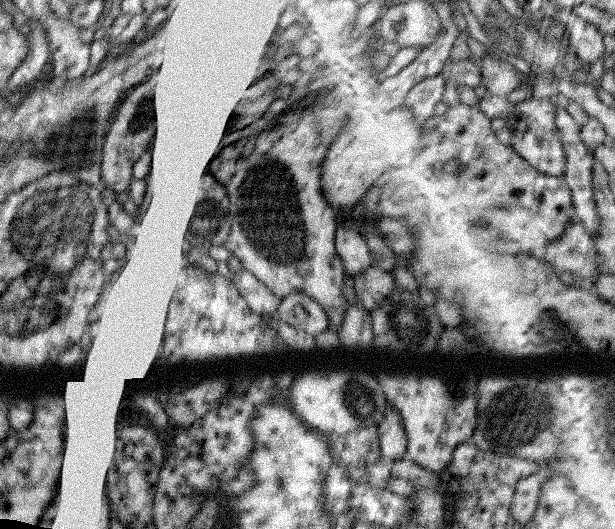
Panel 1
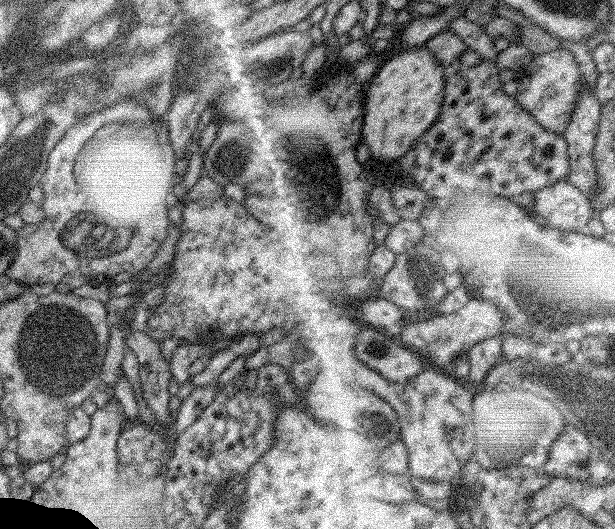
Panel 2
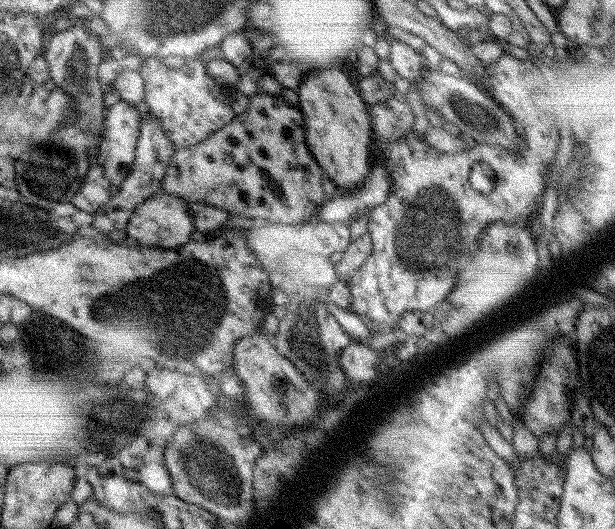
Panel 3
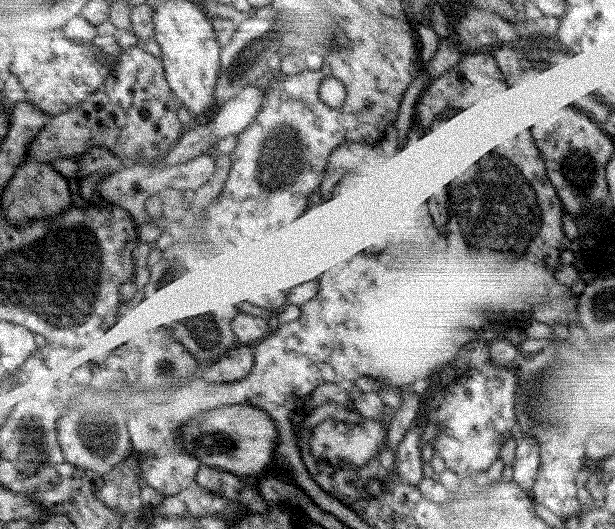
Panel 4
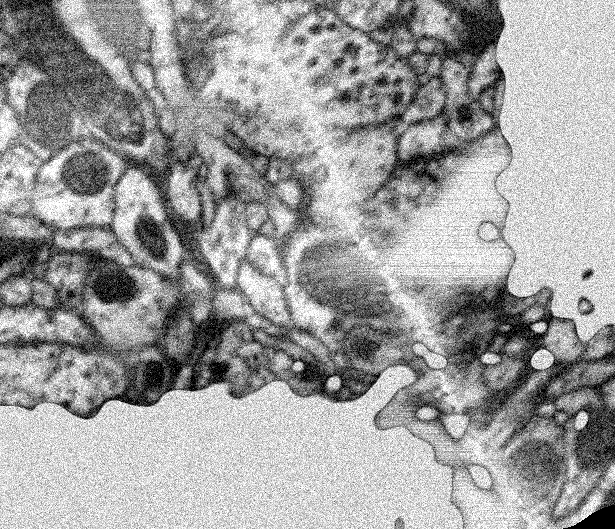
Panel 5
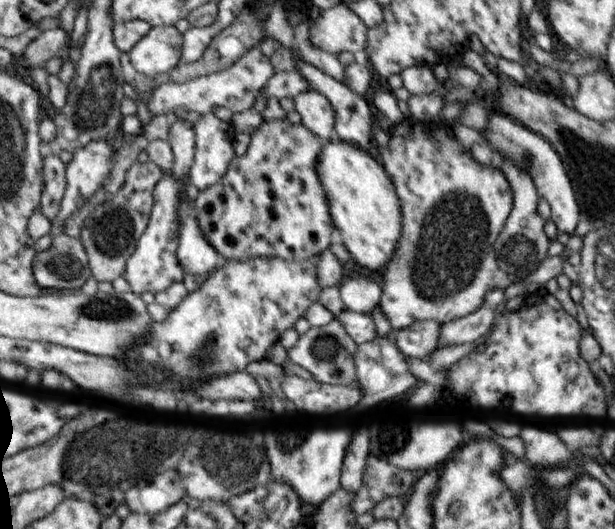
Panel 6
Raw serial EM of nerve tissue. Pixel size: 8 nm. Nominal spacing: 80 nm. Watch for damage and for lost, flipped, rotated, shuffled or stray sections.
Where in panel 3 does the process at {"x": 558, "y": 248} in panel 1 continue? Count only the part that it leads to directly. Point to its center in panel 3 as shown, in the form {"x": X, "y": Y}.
{"x": 165, "y": 221}

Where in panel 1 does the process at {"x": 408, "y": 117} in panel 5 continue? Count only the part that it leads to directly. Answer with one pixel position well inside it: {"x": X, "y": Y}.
{"x": 422, "y": 98}

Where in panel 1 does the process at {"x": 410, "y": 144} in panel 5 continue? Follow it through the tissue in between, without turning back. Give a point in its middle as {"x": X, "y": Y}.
{"x": 387, "y": 96}

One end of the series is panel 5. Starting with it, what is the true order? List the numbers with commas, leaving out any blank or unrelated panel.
5, 6, 1, 2, 3, 4

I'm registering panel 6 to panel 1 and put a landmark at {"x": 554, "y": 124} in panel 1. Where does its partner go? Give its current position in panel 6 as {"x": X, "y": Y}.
{"x": 186, "y": 140}

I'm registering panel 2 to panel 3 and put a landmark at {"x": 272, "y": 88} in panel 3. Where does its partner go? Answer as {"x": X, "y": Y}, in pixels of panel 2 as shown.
{"x": 475, "y": 67}

